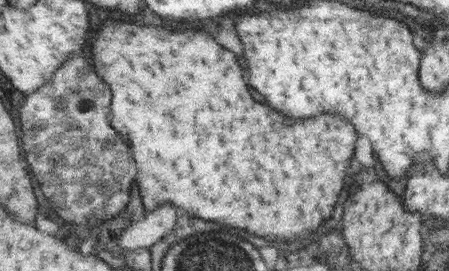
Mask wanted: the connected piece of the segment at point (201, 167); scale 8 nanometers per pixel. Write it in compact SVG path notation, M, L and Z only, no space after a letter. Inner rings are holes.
M109 20L105 26L105 30L109 32L119 32L119 40L109 40L111 34L101 30L97 32L95 40L91 41L92 54L94 58L94 66L97 66L101 76L105 76L105 80L113 86L115 90L115 106L113 106L113 118L115 118L115 128L127 136L127 140L131 142L131 148L135 150L135 156L139 158L139 184L141 184L141 194L144 206L147 208L157 208L161 206L165 200L175 202L177 206L189 208L191 214L197 214L199 218L205 220L217 220L221 224L229 224L229 226L237 226L243 228L255 236L263 236L269 240L295 240L295 238L305 238L309 236L315 228L321 226L321 222L325 218L331 216L333 204L339 198L339 192L343 190L343 182L345 182L345 170L349 166L349 160L353 156L353 146L355 146L355 128L339 114L319 114L319 118L307 118L307 120L293 120L287 118L279 112L275 112L271 106L253 100L247 82L243 80L243 70L235 58L235 54L223 46L219 46L211 34L203 32L203 30L195 30L195 28L157 28L157 26L141 26L137 22L133 22L133 34L125 34L125 26L121 20ZM135 36L141 38L139 48L135 48Z

